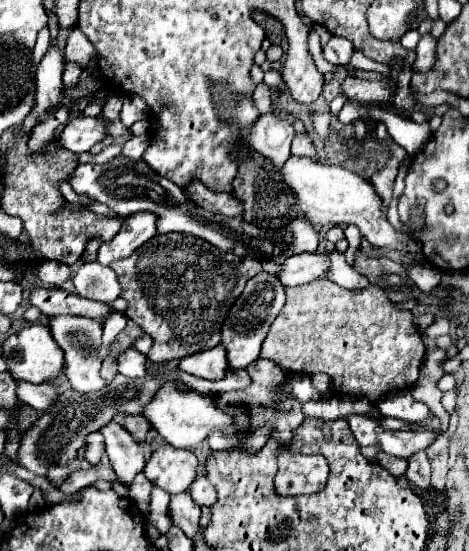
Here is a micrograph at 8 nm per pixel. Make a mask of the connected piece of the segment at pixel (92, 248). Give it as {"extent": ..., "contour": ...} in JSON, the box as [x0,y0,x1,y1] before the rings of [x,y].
{"extent":[82,241,102,263],"contour":[[[88,241],[88,245],[86,245],[86,249],[84,249],[84,255],[82,255],[82,263],[92,263],[92,261],[96,261],[96,255],[98,255],[98,247],[102,245],[102,241]]]}

